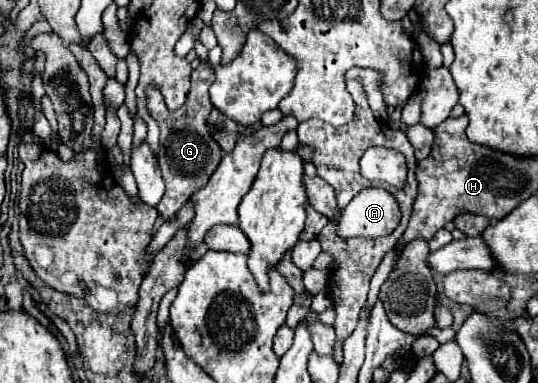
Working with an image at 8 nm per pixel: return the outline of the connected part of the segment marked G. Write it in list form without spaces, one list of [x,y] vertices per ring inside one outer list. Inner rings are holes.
[[[207,60],[201,62],[199,68],[191,72],[191,90],[189,90],[187,102],[173,112],[167,110],[163,96],[157,94],[155,88],[147,90],[149,112],[161,128],[157,162],[163,172],[167,190],[161,202],[157,204],[157,212],[163,220],[169,220],[171,216],[175,216],[175,212],[179,212],[179,208],[189,200],[191,192],[197,192],[207,184],[207,180],[211,178],[211,174],[215,172],[215,168],[223,158],[223,150],[219,148],[219,144],[215,144],[215,138],[211,136],[211,130],[207,126],[207,118],[213,110],[213,104],[209,100],[209,86],[213,84],[213,80],[215,80],[215,66],[211,66]]]

